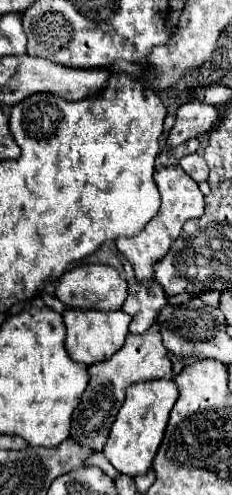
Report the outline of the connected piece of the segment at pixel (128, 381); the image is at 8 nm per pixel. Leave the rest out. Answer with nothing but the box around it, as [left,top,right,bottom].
[71,323,173,451]

